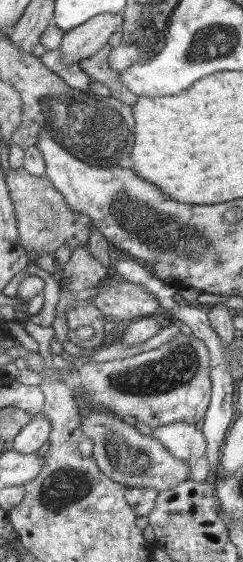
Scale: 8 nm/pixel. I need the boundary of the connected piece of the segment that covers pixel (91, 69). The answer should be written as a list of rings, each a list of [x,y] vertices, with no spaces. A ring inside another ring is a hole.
[[[106,43],[96,54],[79,61],[78,65],[89,77],[105,84],[111,91],[111,97],[118,98],[132,107],[137,103],[138,97],[120,82],[119,72],[113,71],[109,66],[108,57],[111,50],[109,43]]]

